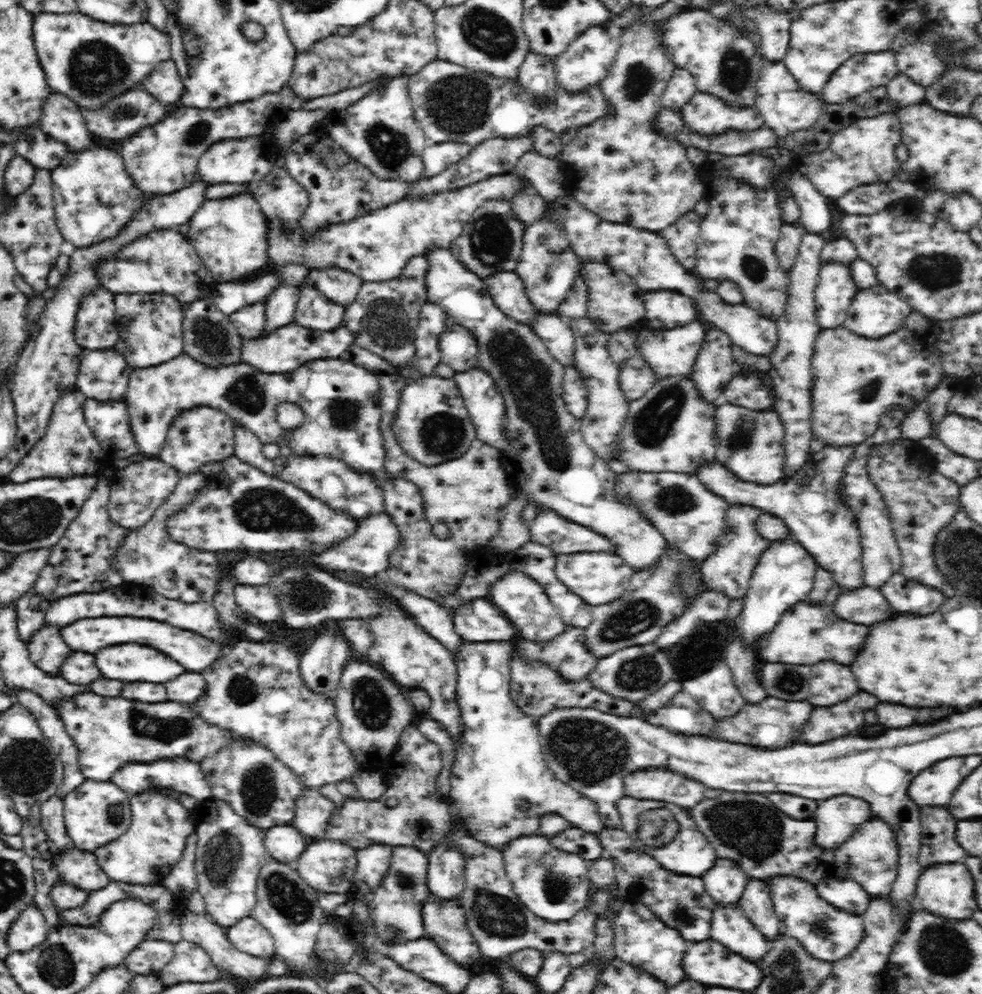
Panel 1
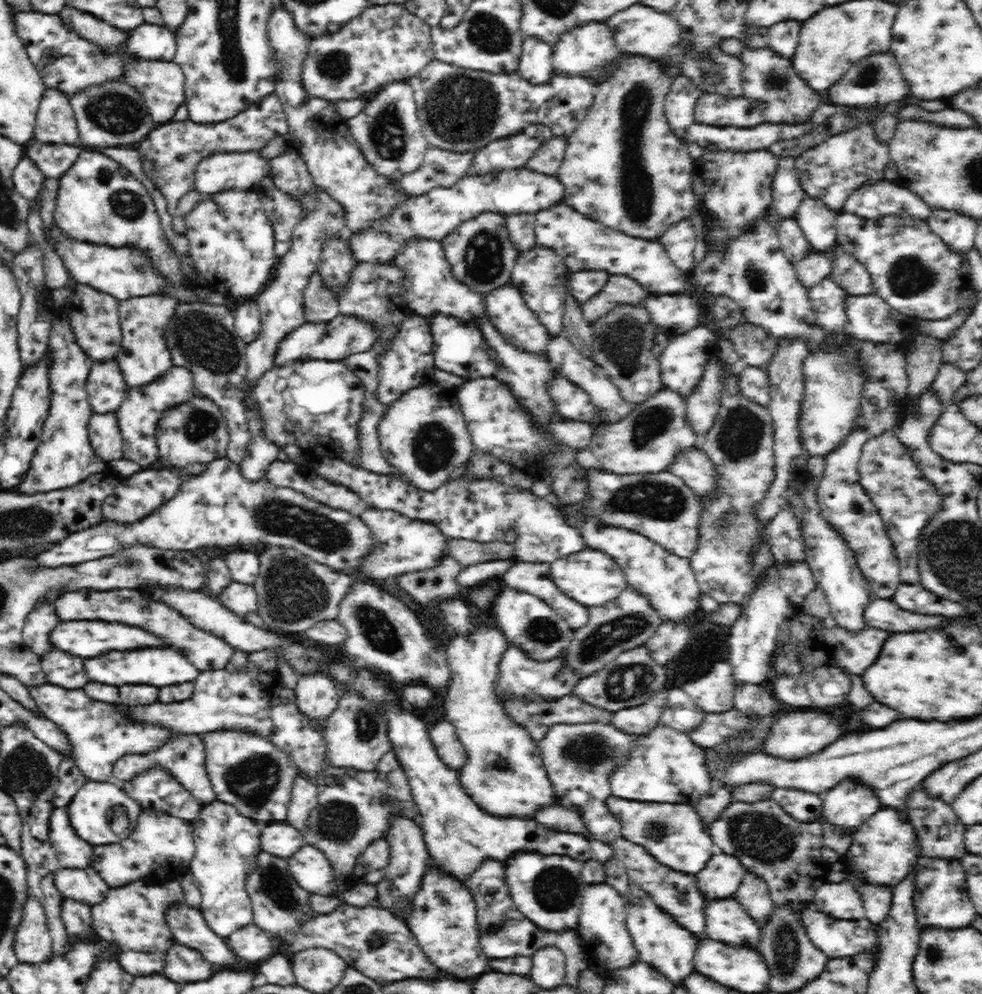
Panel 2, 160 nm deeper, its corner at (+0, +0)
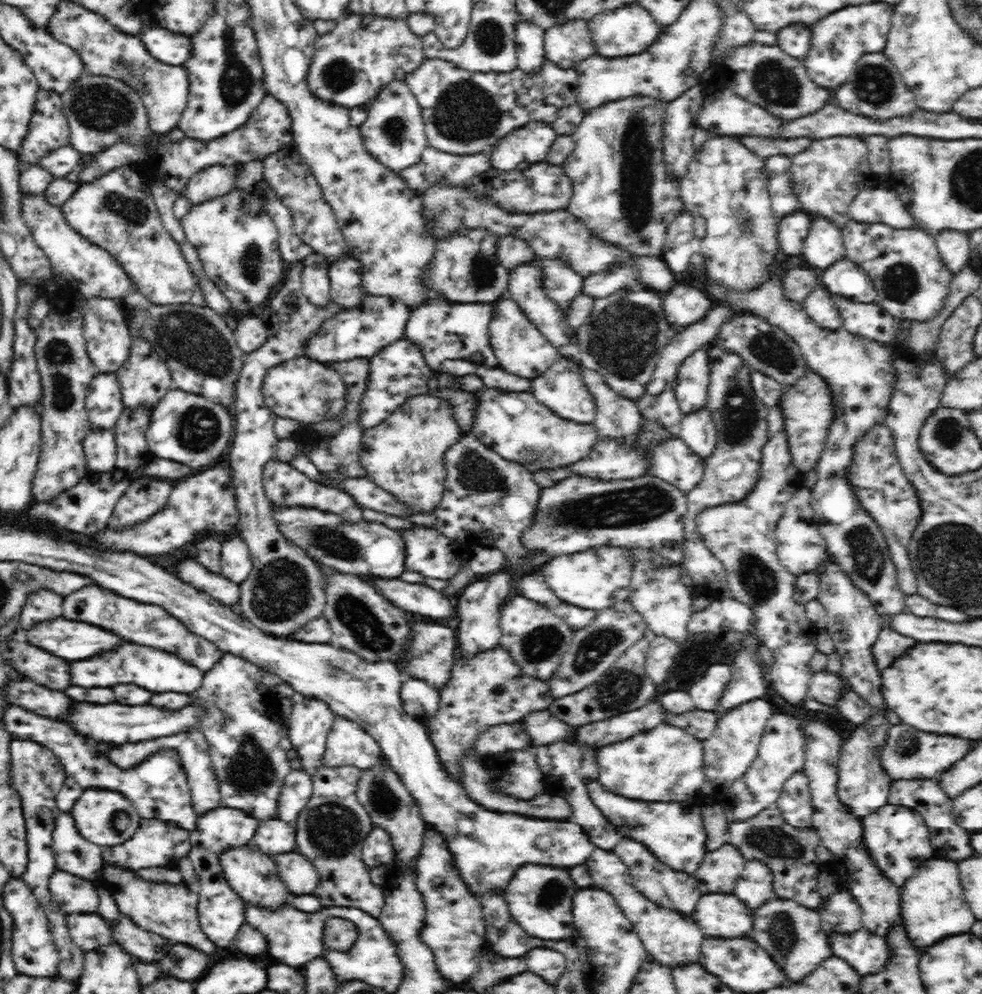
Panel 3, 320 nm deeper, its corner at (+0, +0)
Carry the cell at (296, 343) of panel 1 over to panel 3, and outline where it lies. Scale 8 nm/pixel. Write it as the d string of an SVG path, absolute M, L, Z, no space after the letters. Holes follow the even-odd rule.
M367 295L358 305L345 309L321 324L305 346L305 356L308 359L329 364L354 358L370 359L379 350L404 338L412 308L407 307L400 299Z

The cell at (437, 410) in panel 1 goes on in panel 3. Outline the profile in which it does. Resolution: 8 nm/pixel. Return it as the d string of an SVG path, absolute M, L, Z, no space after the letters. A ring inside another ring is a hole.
M428 393L410 397L386 420L363 432L358 452L358 460L364 467L362 477L394 495L407 508L409 518L416 513L419 516L420 513L432 513L443 497L446 450L465 435L450 413L446 400Z

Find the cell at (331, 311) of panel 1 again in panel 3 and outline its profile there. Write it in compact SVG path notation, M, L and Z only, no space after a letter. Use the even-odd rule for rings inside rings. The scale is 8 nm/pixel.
M313 252L302 261L302 264L300 276L303 293L312 304L324 307L324 304L331 301L327 260Z

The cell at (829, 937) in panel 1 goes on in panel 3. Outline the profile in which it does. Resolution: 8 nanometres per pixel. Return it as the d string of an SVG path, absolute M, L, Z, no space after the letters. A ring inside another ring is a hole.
M864 927L849 935L834 933L828 939L833 956L844 959L862 978L882 971L889 963L887 939L866 931Z

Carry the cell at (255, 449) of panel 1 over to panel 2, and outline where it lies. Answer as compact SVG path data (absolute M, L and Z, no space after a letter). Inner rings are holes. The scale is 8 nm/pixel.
M197 300L177 303L175 314L162 328L170 348L172 366L184 367L192 373L194 397L214 401L227 420L229 445L226 456L236 464L242 463L246 446L250 443L250 430L246 423L243 400L243 381L246 374L247 344L236 334L234 316L225 306L202 303Z

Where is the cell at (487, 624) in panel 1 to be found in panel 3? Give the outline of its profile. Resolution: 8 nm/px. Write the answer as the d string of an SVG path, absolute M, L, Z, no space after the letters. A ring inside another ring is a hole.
M366 577L374 588L386 596L394 607L410 612L413 617L448 618L456 614L455 602L428 586L409 584L399 579Z

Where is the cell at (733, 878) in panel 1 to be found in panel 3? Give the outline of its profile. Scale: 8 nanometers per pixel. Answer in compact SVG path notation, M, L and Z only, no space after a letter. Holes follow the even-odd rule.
M727 842L722 848L705 854L705 858L700 864L702 868L692 873L700 892L732 893L747 862L742 853Z

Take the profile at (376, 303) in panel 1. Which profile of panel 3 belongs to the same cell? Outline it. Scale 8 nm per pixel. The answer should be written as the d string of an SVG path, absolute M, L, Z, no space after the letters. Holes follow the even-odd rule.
M348 255L328 262L331 300L345 309L359 306L367 296L360 287L361 271L362 263Z

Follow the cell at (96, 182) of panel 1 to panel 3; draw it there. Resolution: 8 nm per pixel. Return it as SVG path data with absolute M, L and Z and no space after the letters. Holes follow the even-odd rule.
M108 173L99 180L79 184L61 206L66 222L84 238L106 249L120 263L135 290L155 305L188 304L197 288L196 278L170 237L158 214L150 187L142 187L138 174Z

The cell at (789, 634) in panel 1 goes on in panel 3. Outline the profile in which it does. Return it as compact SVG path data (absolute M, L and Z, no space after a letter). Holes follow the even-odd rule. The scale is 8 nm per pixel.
M881 629L874 641L874 646L872 646L875 666L880 670L890 667L896 660L900 660L908 650L912 650L916 646L915 644L920 644L920 642L892 629Z

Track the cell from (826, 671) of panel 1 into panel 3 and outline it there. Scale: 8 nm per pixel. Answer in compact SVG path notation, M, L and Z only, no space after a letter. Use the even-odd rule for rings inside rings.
M822 669L811 673L807 695L810 699L834 707L845 688L846 682L838 674Z

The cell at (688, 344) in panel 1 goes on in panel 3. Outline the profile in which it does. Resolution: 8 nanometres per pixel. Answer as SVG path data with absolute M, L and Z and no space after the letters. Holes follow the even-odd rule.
M708 348L698 349L679 366L675 381L675 395L682 414L687 415L705 408L709 386Z

